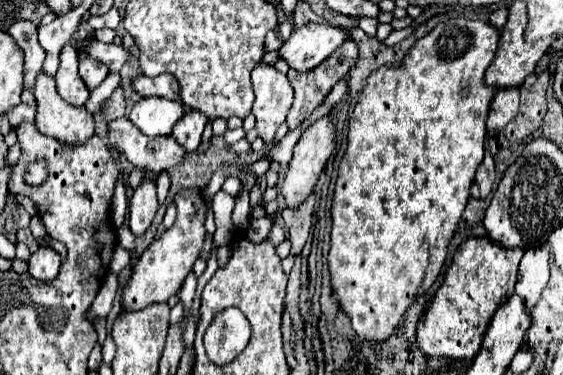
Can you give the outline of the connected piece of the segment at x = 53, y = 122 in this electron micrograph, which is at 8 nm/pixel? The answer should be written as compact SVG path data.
M39 73L33 95L37 99L35 127L63 143L85 143L93 135L93 115L85 107L65 103L55 91L53 77Z

